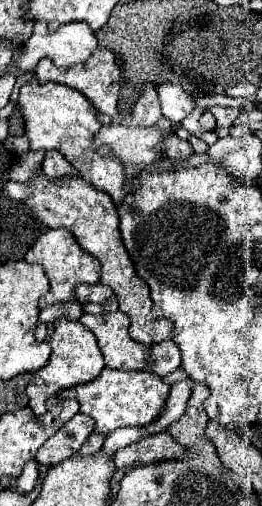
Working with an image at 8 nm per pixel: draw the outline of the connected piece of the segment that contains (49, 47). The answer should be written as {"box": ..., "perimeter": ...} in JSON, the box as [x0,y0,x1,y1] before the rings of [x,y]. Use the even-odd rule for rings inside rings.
{"box":[16,22,98,72],"perimeter":[[[36,22],[34,24],[34,30],[28,38],[28,42],[24,44],[16,64],[22,72],[32,72],[38,64],[40,58],[48,56],[56,66],[60,68],[68,68],[68,66],[74,66],[74,64],[80,64],[84,60],[88,60],[88,56],[98,48],[98,42],[96,42],[96,36],[94,32],[90,30],[90,26],[86,22],[68,22],[68,24],[62,24],[58,26],[54,32],[48,32],[46,24],[44,22]]]}

